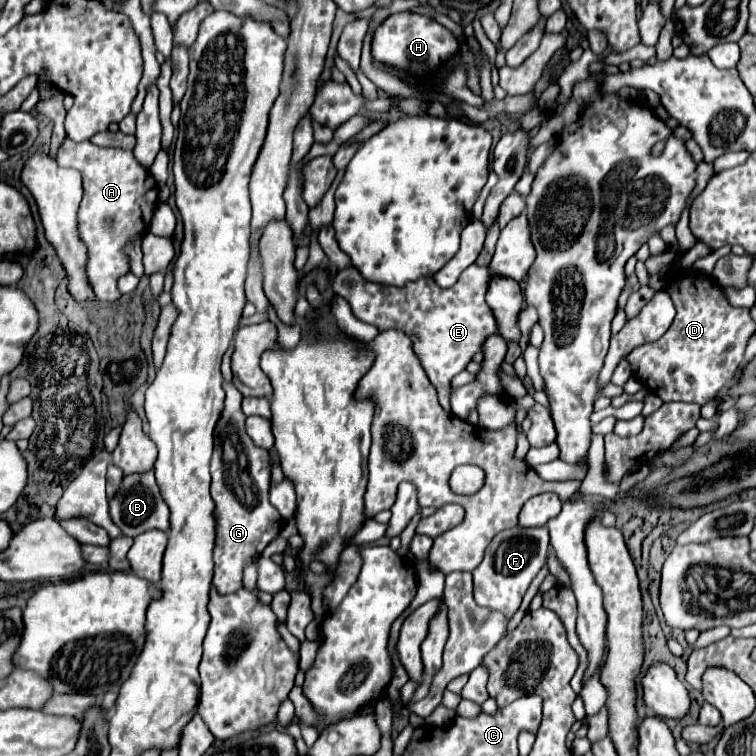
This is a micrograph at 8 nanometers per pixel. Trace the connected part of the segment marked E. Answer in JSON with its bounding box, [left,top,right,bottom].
[333,263,497,411]

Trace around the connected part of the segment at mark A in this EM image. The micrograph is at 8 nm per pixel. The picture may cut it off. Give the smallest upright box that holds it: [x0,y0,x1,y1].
[57,139,159,303]

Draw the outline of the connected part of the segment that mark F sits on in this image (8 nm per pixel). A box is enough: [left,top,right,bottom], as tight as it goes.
[473,525,549,619]

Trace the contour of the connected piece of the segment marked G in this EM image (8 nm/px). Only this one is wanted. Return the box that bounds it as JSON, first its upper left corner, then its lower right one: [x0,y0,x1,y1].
[211,383,281,595]

